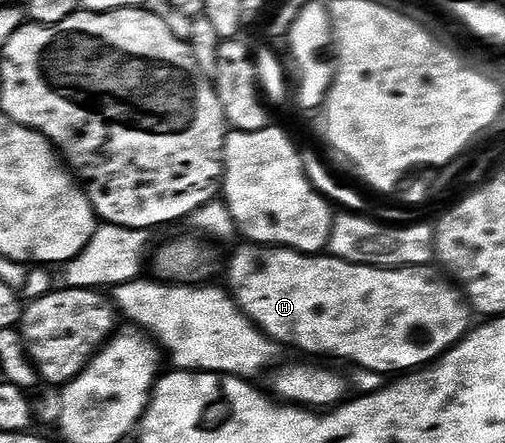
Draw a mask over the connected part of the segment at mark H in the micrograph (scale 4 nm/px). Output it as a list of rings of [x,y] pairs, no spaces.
[[[250,242],[244,243],[242,246],[244,248],[237,249],[231,256],[231,269],[227,272],[228,282],[226,281],[229,285],[231,295],[235,298],[236,304],[276,344],[280,346],[288,344],[289,347],[296,348],[299,352],[308,352],[311,355],[308,357],[323,358],[319,356],[332,356],[335,360],[348,360],[348,365],[368,368],[374,372],[406,374],[438,360],[448,348],[458,344],[469,331],[469,323],[467,324],[467,312],[469,313],[469,308],[465,303],[464,297],[446,279],[443,279],[444,281],[434,280],[433,277],[426,276],[426,271],[418,268],[374,268],[368,264],[345,262],[341,258],[330,254],[308,254],[305,252],[295,252],[292,248],[277,248],[262,244],[252,244]]]

